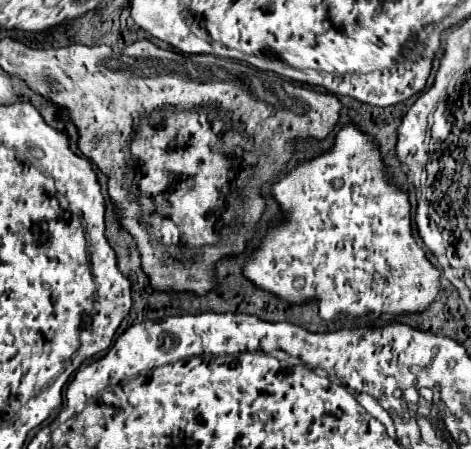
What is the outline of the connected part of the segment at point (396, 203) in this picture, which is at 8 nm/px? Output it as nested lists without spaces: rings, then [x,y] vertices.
[[[354,124],[338,132],[334,148],[328,154],[300,164],[286,178],[278,180],[272,186],[272,194],[286,212],[286,220],[266,234],[262,246],[244,266],[246,278],[258,288],[298,304],[316,298],[322,320],[368,312],[386,312],[390,316],[418,312],[428,308],[438,296],[440,270],[430,264],[412,236],[408,194],[384,178],[378,144]]]

